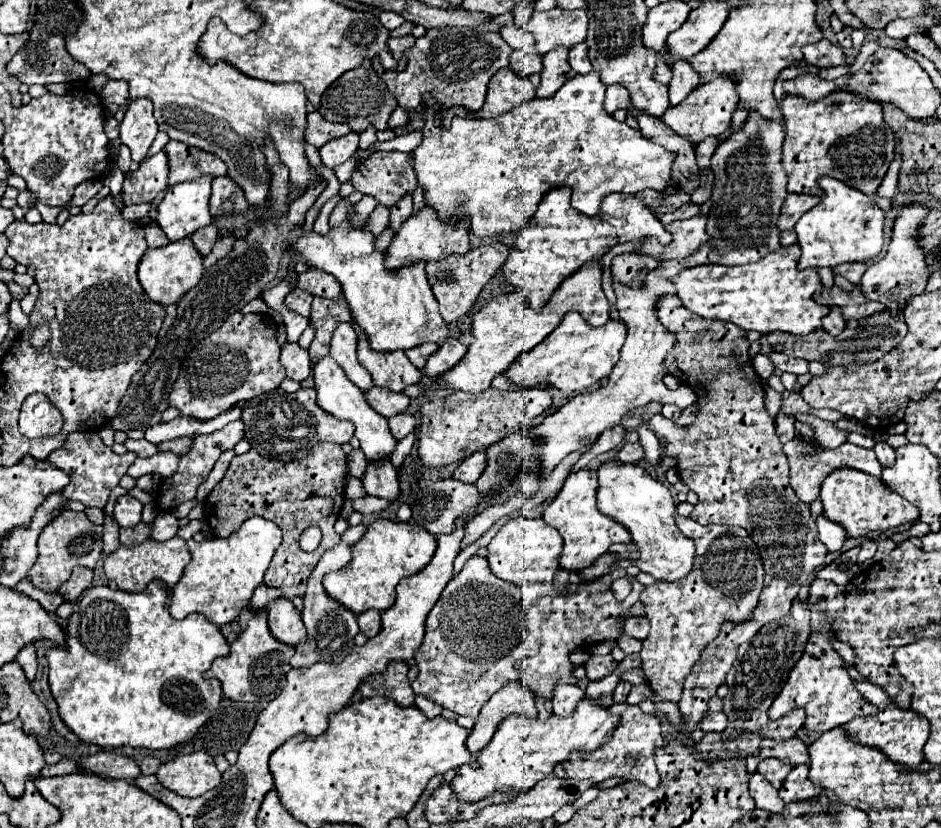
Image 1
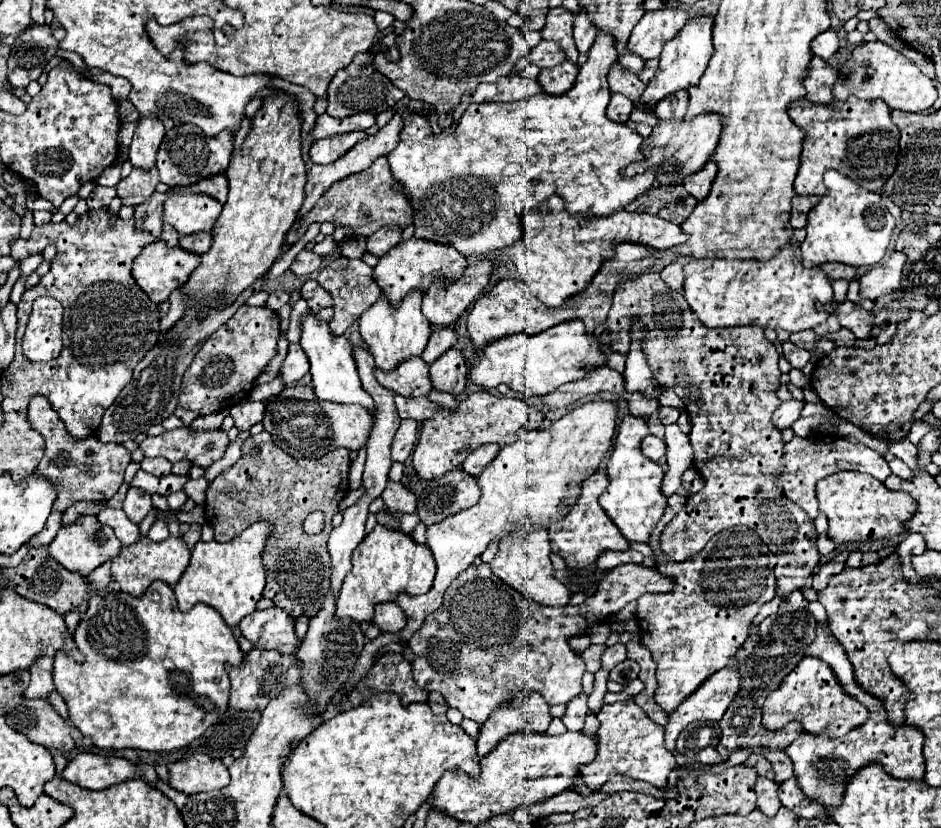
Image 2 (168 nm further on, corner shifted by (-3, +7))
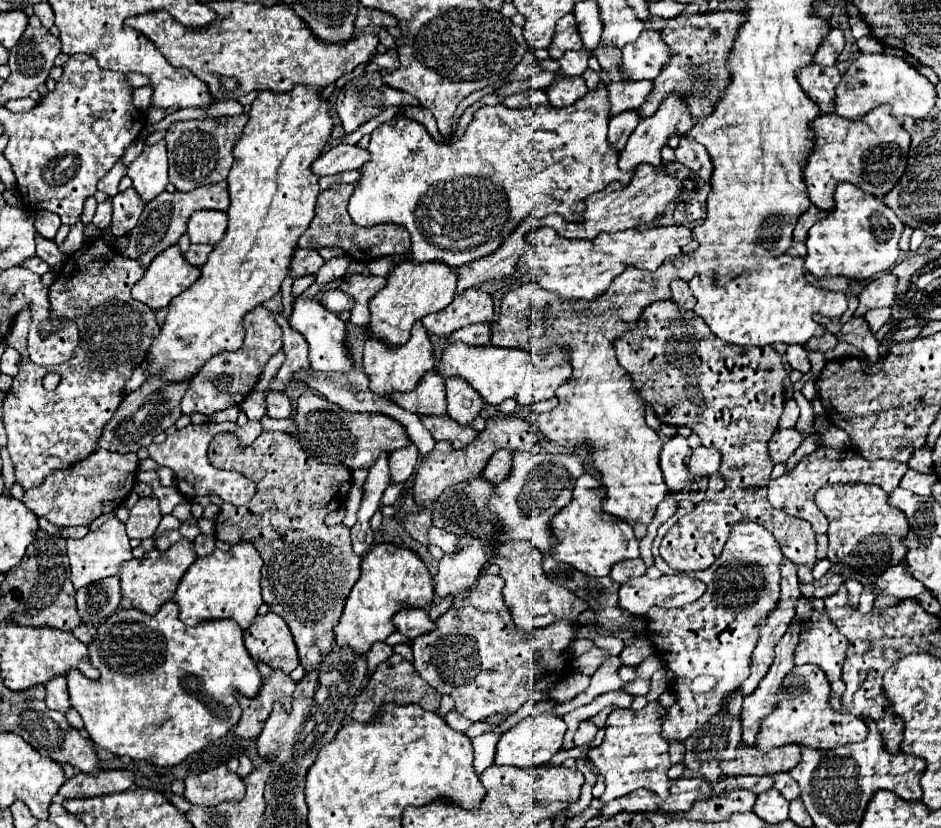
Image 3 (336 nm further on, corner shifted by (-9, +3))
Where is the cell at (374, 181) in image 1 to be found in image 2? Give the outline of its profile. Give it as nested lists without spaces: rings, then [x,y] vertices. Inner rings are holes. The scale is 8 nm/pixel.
[[[381,156],[373,162],[373,166],[365,172],[351,174],[339,182],[335,182],[319,200],[317,204],[293,224],[293,228],[287,234],[289,244],[295,244],[301,240],[307,232],[307,228],[313,222],[333,222],[335,226],[347,226],[353,230],[353,236],[371,236],[379,228],[387,226],[397,226],[397,228],[407,228],[411,224],[411,204],[407,200],[405,192],[399,192],[395,188],[395,180],[391,176],[391,170],[387,168],[387,158]]]

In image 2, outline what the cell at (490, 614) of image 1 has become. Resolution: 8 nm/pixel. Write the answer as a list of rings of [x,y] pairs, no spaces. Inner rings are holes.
[[[473,564],[467,568],[467,572],[461,572],[453,580],[453,584],[445,592],[441,608],[429,614],[423,620],[421,628],[407,642],[415,654],[413,678],[423,690],[441,692],[451,708],[457,708],[463,714],[463,718],[469,718],[477,724],[483,724],[489,718],[489,714],[503,702],[523,704],[525,694],[529,692],[541,694],[549,706],[567,704],[571,696],[577,696],[581,692],[581,676],[585,672],[585,662],[569,648],[569,638],[587,632],[593,624],[607,620],[609,616],[617,614],[629,602],[637,600],[643,594],[665,594],[671,592],[671,588],[675,588],[673,580],[669,576],[663,576],[655,568],[621,564],[601,578],[597,594],[587,598],[581,606],[545,608],[519,596],[515,588],[495,578],[489,564]]]

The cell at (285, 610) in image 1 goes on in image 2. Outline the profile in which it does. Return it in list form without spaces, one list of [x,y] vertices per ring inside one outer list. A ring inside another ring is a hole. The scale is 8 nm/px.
[[[281,608],[255,610],[239,624],[241,636],[245,636],[259,650],[279,650],[285,654],[297,652],[297,636],[293,618]]]

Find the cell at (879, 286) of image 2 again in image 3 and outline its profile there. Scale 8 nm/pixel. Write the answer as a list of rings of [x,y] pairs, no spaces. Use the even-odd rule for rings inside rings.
[[[885,272],[879,278],[871,280],[859,296],[859,308],[855,310],[855,314],[863,316],[871,308],[891,306],[895,300],[895,288],[897,288],[897,276],[893,276],[891,272]]]

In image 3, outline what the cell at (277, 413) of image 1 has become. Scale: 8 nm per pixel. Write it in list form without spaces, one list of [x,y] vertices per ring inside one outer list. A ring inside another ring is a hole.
[[[309,388],[297,398],[297,406],[289,416],[297,424],[297,442],[309,458],[327,464],[345,464],[353,468],[371,468],[377,456],[389,448],[391,452],[409,444],[405,428],[385,414],[351,414],[331,404],[327,398],[311,392]]]

